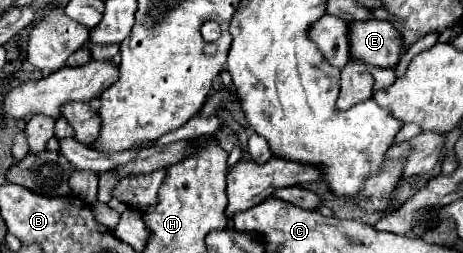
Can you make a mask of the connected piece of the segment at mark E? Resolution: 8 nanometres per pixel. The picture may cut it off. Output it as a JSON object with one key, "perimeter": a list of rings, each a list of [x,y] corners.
{"perimeter":[[[350,21],[350,55],[372,67],[396,67],[400,61],[398,31],[386,21]]]}

